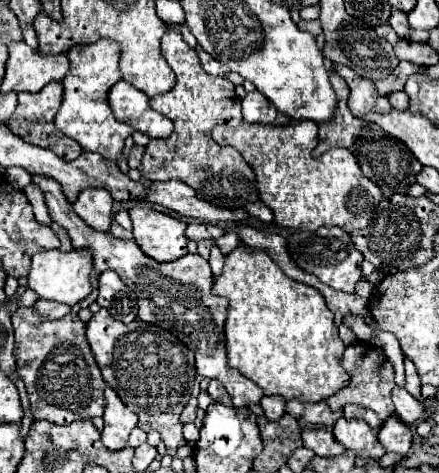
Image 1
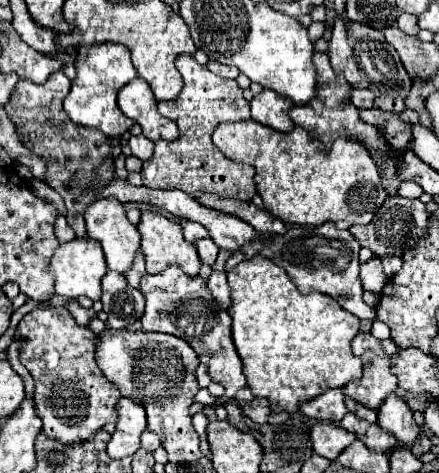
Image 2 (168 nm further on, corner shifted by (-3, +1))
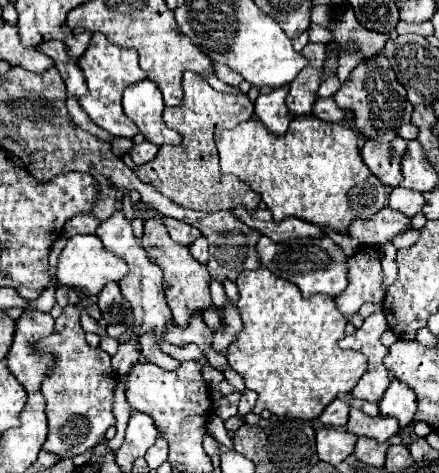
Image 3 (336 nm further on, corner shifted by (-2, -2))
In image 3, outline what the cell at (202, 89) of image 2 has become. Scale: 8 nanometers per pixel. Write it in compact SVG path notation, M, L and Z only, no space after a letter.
M194 72L184 74L184 100L180 106L164 110L164 122L168 128L176 130L182 136L180 146L162 146L158 156L152 162L134 166L134 174L142 182L154 184L164 196L174 204L190 210L218 212L244 206L248 212L254 212L260 204L260 196L248 186L240 184L236 176L222 174L218 168L218 150L214 144L216 128L234 128L236 124L250 120L254 114L254 104L246 94L224 94L216 92L202 76Z

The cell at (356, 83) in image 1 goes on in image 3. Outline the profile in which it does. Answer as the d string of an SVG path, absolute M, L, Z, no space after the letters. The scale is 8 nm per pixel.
M394 138L388 144L378 144L374 140L366 140L362 148L362 160L370 168L370 172L390 188L400 186L402 172L400 172L400 160L406 152L406 140Z

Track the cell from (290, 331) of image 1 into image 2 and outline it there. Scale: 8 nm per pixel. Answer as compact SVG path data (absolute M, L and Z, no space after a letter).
M261 255L241 261L233 269L229 269L227 279L231 287L229 315L233 317L233 341L243 361L243 375L247 377L249 389L255 397L271 399L271 409L275 413L293 413L297 411L299 403L317 397L327 389L343 387L349 381L357 381L361 377L361 359L351 351L351 341L359 331L359 321L331 297L319 291L313 291L309 295L299 293L287 273L283 273L283 269Z

